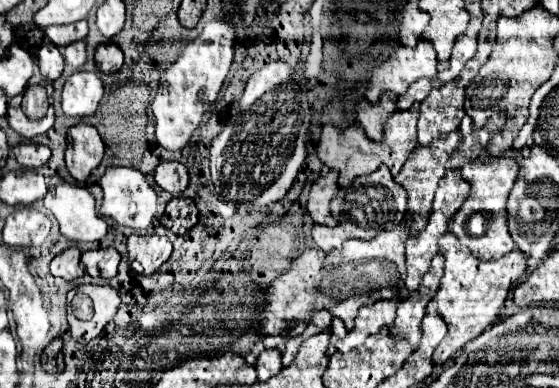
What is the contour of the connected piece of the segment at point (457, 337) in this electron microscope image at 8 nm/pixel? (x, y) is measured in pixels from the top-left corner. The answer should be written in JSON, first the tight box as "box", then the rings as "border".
{"box":[426,232,528,362],"border":[[[446,232],[440,238],[438,246],[440,246],[440,252],[446,256],[446,266],[444,266],[440,288],[436,296],[430,300],[426,312],[430,314],[438,312],[448,324],[448,334],[438,344],[432,356],[434,362],[446,362],[466,342],[470,342],[472,338],[478,338],[488,326],[492,326],[498,320],[500,308],[504,306],[512,286],[518,282],[518,278],[524,278],[526,274],[528,256],[516,248],[506,256],[502,256],[500,260],[478,260],[476,256],[472,256],[468,246],[460,244],[460,240],[452,232]]]}

